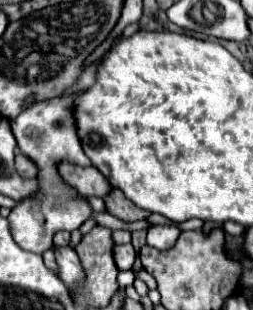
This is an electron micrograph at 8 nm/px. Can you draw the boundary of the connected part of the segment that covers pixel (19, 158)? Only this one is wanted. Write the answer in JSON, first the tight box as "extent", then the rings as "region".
{"extent":[16,153,36,179],"region":[[[22,153],[16,155],[16,171],[22,179],[32,179],[36,177],[36,169],[34,169],[34,163],[30,163],[30,159],[26,159]]]}

